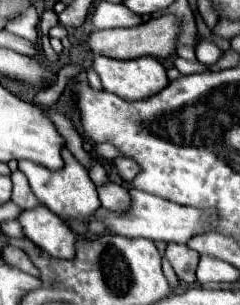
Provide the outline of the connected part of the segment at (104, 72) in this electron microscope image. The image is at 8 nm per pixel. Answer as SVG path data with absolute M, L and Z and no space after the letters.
M95 56L93 68L99 74L103 88L127 102L151 98L169 84L163 64L151 56L137 60Z

